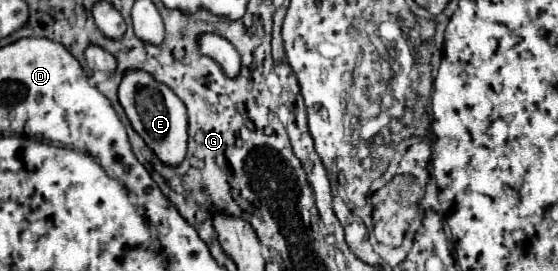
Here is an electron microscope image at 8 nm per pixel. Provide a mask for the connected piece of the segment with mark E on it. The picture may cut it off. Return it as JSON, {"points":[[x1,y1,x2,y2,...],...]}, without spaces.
{"points":[[140,70,126,72,118,88,118,96,132,128,142,136,158,160,166,166,178,166,186,156,188,142,188,114,182,100,166,84,156,82,150,74]]}

